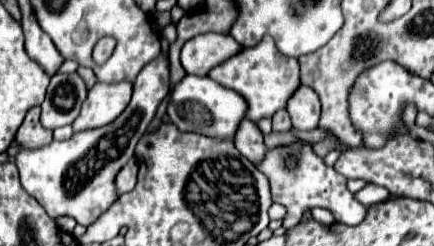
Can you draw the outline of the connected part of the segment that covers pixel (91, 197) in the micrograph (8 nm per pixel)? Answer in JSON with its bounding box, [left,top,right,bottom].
[17,56,169,226]

